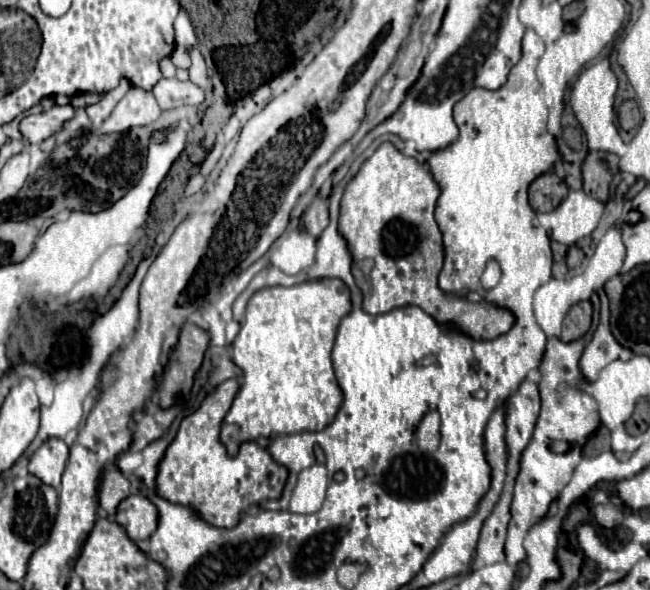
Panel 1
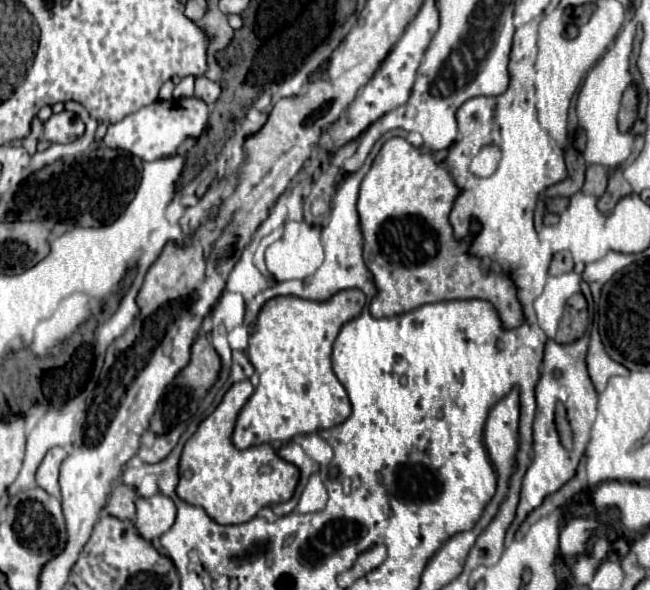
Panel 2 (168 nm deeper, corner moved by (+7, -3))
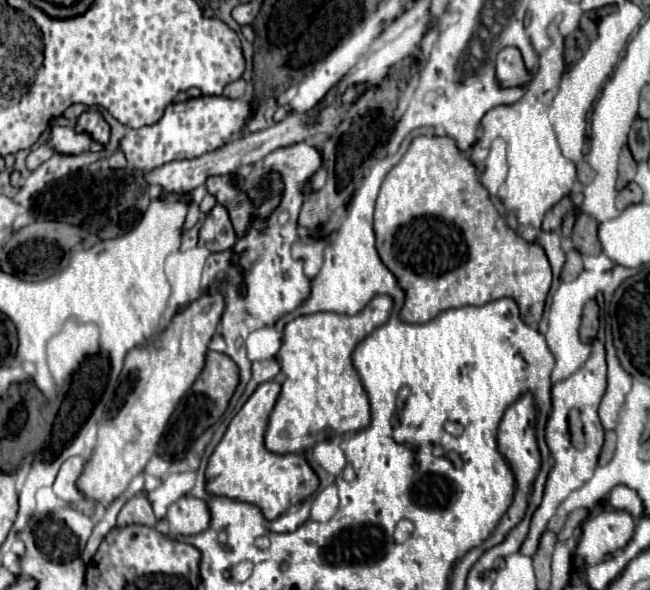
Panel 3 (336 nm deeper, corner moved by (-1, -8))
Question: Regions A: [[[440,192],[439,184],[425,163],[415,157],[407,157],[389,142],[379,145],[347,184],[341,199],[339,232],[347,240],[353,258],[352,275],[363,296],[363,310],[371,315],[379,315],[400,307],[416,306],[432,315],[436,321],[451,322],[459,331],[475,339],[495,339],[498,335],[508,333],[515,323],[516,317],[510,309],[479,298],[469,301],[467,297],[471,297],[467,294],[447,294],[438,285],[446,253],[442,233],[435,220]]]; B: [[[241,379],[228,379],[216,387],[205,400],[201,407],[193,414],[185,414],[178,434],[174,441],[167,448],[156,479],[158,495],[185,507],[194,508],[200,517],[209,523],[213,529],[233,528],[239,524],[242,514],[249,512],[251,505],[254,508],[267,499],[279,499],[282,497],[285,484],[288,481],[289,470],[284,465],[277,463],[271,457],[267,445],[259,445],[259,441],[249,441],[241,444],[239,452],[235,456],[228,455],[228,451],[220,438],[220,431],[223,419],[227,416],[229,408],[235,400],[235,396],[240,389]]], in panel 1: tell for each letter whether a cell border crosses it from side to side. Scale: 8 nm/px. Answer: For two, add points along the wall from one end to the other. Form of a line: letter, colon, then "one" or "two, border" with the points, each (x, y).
A: one
B: one

